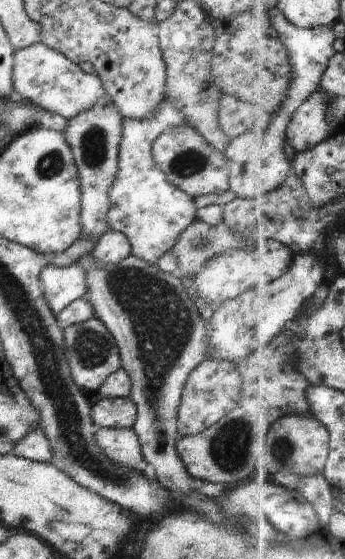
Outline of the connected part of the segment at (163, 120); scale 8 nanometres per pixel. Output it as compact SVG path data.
M167 96L149 117L122 120L119 171L109 192L112 208L107 213L107 223L110 229L125 236L131 255L149 266L157 266L159 258L172 250L180 234L197 220L195 200L166 180L163 172L155 168L150 152L151 144L163 132L187 126L191 124Z

